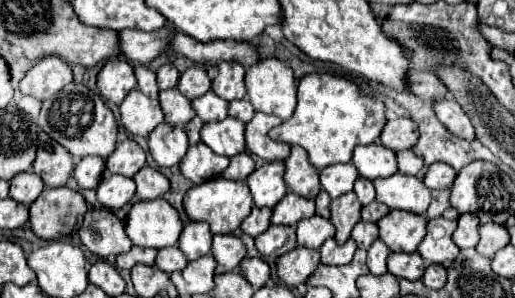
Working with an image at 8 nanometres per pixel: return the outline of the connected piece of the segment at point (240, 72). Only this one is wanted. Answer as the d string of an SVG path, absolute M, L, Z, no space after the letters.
M222 62L218 76L212 80L212 90L226 102L244 98L244 68L236 62Z

